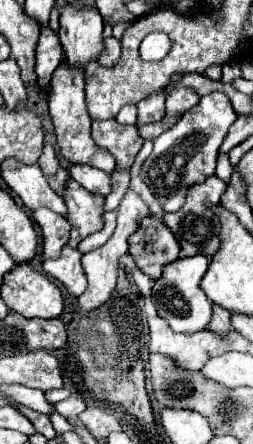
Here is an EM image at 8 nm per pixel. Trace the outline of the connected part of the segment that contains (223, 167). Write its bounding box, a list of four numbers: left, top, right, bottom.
[215,155,233,183]

